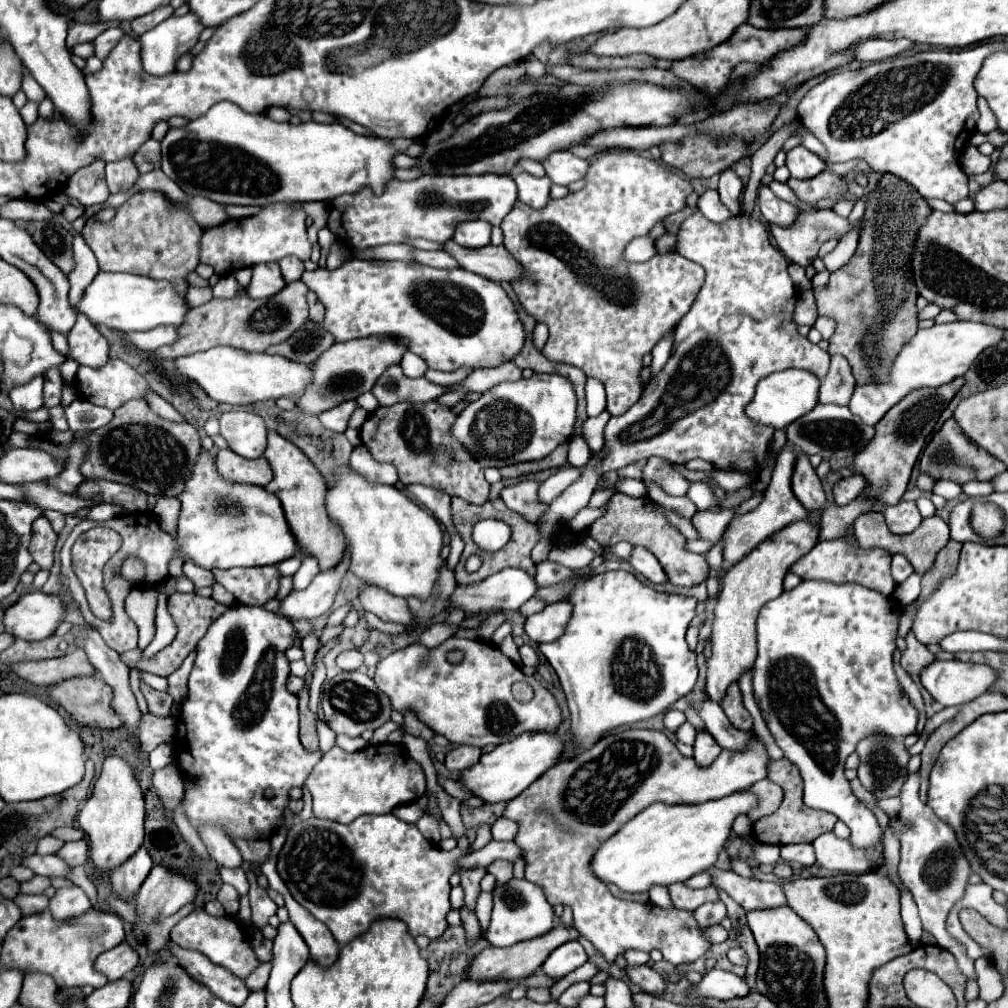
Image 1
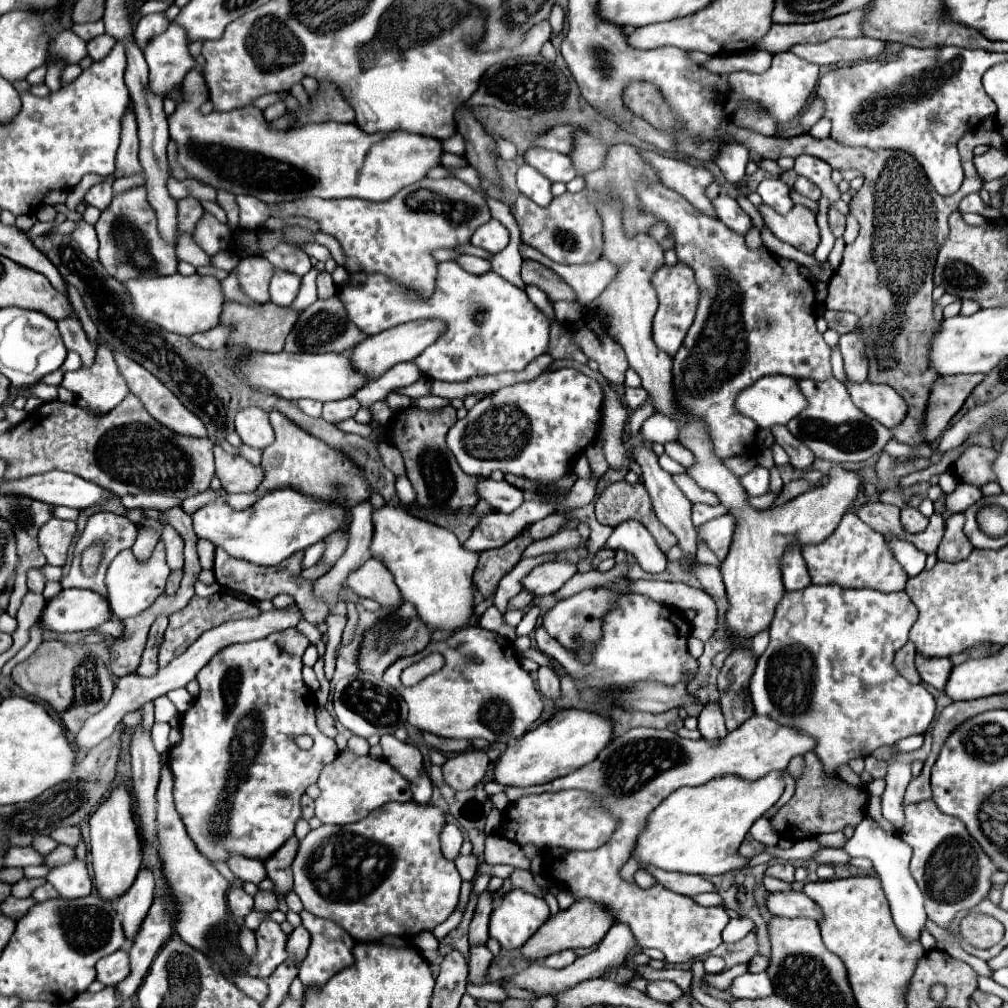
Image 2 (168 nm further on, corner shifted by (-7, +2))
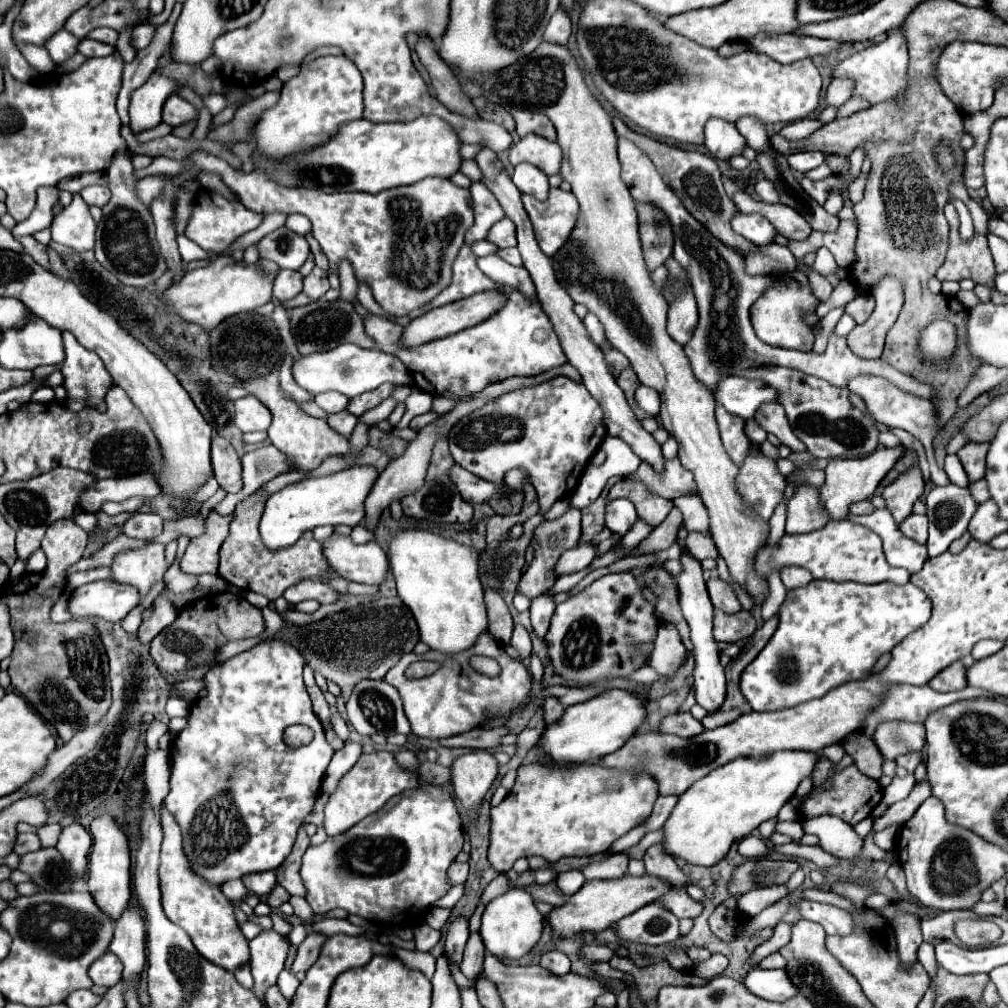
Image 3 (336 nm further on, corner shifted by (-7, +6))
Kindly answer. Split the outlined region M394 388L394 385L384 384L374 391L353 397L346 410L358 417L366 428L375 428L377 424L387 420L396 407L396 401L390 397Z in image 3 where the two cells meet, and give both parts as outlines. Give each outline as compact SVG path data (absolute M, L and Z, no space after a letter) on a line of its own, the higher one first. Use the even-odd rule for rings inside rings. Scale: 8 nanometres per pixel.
M384 384L374 391L353 397L349 400L346 410L348 413L355 415L355 417L362 417L363 413L377 407L384 399L388 399L394 388L394 385Z
M389 396L388 399L384 399L377 407L363 413L362 417L358 417L358 420L365 424L366 428L375 428L377 424L388 419L395 407L396 401Z

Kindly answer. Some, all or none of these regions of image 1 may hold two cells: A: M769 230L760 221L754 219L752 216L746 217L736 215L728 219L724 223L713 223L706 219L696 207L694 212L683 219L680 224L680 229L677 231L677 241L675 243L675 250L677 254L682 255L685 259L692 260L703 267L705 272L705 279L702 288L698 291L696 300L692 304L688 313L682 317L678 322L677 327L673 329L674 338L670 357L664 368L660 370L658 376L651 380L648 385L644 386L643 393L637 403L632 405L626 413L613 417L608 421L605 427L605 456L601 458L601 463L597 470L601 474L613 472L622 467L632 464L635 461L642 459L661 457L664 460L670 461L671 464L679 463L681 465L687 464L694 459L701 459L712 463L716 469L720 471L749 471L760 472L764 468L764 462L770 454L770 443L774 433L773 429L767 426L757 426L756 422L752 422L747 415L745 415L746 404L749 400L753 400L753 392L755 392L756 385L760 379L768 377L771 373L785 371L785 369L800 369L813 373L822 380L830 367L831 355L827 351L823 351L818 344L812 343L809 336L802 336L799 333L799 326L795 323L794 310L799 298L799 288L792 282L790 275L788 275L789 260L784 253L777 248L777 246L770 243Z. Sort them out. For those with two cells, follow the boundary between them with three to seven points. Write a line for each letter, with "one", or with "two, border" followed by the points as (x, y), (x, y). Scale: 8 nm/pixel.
A: one

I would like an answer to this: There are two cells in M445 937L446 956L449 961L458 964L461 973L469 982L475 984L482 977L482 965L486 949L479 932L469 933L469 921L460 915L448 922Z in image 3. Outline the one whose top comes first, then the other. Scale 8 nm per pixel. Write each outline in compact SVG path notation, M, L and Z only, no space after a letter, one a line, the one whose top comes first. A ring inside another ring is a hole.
M460 915L451 918L448 925L444 950L449 961L454 962L454 964L460 964L464 955L465 944L470 937L469 921L468 918Z
M479 932L470 934L467 943L465 944L464 955L458 967L464 977L469 982L475 984L480 977L482 977L482 965L485 957L486 949Z

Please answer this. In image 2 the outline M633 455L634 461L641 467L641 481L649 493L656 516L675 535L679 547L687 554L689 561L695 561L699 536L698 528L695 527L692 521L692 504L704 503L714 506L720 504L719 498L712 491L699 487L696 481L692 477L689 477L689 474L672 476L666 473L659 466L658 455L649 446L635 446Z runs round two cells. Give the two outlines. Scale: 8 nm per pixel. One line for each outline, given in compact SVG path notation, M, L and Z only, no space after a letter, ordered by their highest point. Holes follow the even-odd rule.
M635 446L633 449L634 461L639 464L642 470L642 478L644 487L646 487L653 510L659 521L667 526L667 529L675 535L678 545L688 556L689 561L696 560L698 528L692 521L692 503L683 496L683 492L676 488L672 475L661 469L658 462L658 455L654 453L649 446Z
M689 474L673 475L672 479L676 488L679 488L683 492L683 496L687 497L692 504L704 503L709 506L720 504L719 498L715 493L699 487L696 481L689 477Z

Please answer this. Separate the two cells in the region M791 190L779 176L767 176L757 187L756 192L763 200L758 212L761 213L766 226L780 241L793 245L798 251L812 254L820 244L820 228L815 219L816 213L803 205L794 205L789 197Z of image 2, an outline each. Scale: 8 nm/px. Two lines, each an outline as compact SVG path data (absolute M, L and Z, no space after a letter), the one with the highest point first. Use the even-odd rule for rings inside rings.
M767 176L759 183L756 192L763 200L763 204L772 207L777 213L785 215L794 207L793 201L789 197L791 190L779 176Z
M765 204L758 210L766 226L780 241L793 245L803 253L812 254L817 249L820 228L817 226L815 211L803 205L794 205L789 213L781 215Z

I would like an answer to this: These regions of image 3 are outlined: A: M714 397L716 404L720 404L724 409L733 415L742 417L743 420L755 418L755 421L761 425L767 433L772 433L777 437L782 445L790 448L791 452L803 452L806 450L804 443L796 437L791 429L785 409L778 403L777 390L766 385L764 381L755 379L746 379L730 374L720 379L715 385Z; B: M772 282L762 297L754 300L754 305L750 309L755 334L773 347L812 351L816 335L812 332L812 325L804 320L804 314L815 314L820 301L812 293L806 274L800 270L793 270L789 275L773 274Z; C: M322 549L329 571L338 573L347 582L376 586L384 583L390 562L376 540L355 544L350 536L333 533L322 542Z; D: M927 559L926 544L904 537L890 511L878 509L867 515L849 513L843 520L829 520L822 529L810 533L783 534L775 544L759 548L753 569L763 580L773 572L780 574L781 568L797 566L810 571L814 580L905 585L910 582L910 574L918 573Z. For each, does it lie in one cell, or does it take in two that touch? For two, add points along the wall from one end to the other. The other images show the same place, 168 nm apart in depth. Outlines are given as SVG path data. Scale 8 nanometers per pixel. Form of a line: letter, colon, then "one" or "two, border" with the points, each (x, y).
A: two, border (777, 402), (767, 401), (763, 403), (754, 413), (754, 416)
B: one
C: one
D: two, border (845, 519), (868, 526), (881, 539), (884, 557), (893, 566), (905, 568), (910, 573)

